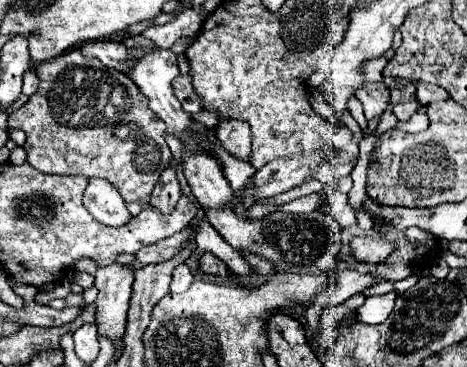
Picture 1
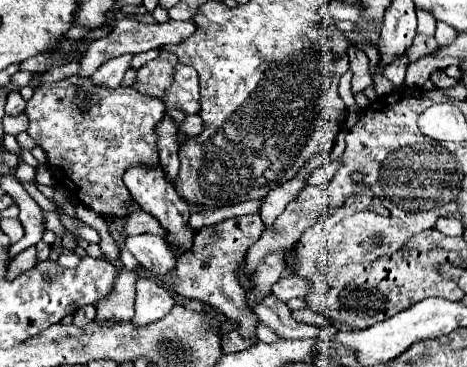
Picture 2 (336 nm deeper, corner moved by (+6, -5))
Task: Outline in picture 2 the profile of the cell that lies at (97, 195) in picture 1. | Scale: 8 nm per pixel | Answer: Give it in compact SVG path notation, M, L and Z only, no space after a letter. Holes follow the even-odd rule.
M133 235L125 237L125 247L133 257L147 269L159 275L165 275L173 269L175 253L169 251L169 245L163 237L157 235Z

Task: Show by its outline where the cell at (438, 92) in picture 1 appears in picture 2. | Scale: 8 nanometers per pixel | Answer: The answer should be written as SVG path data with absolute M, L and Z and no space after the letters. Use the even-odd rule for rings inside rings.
M403 55L401 59L393 61L393 65L389 65L389 69L385 69L385 77L395 87L403 87L405 85L405 69L407 69L407 57Z

